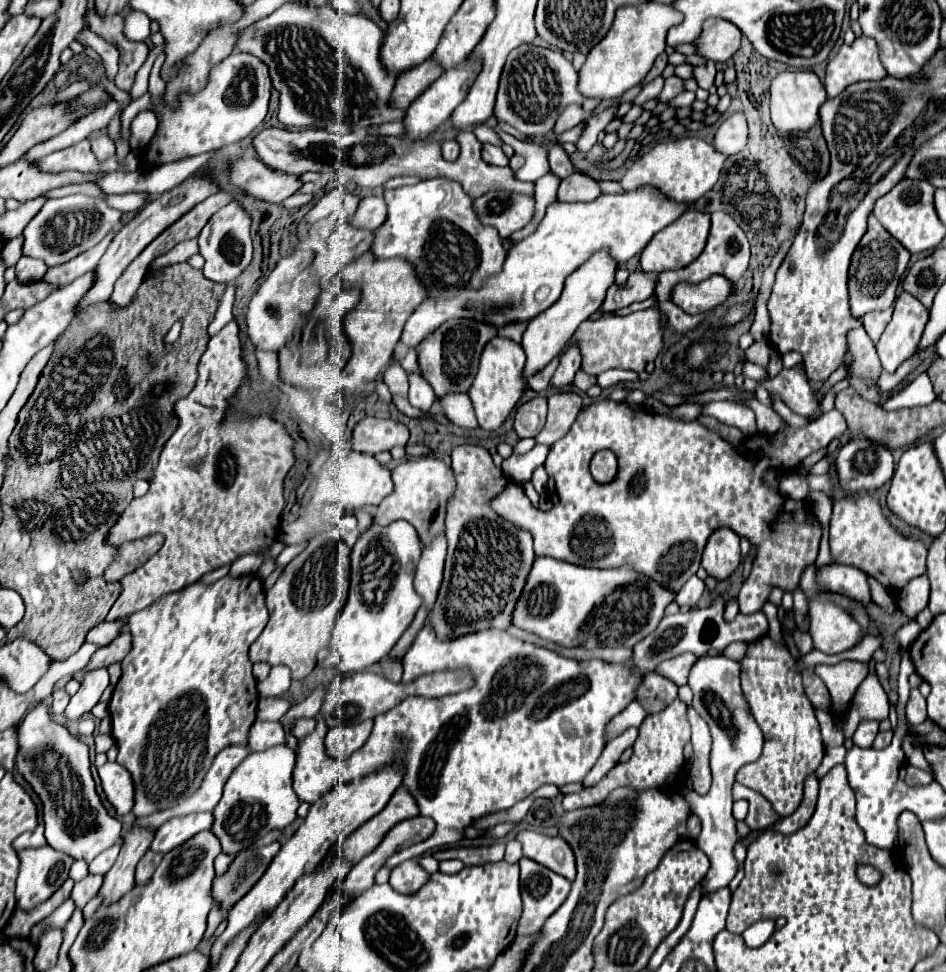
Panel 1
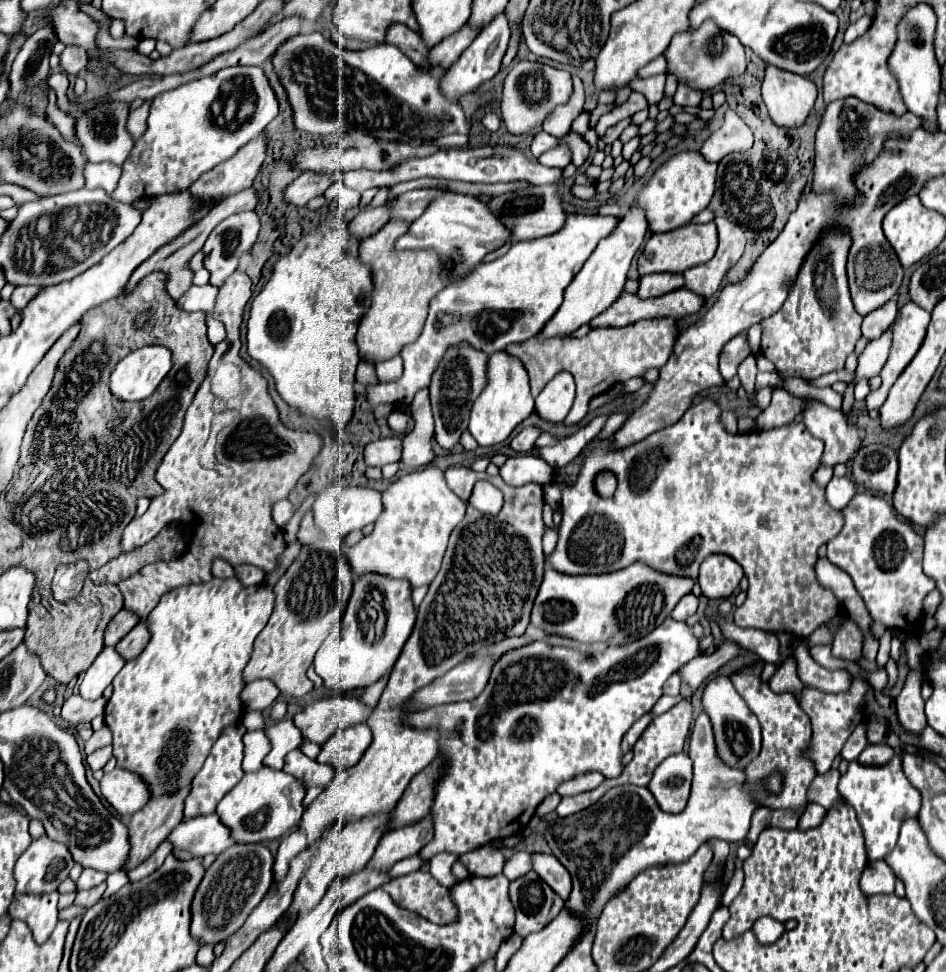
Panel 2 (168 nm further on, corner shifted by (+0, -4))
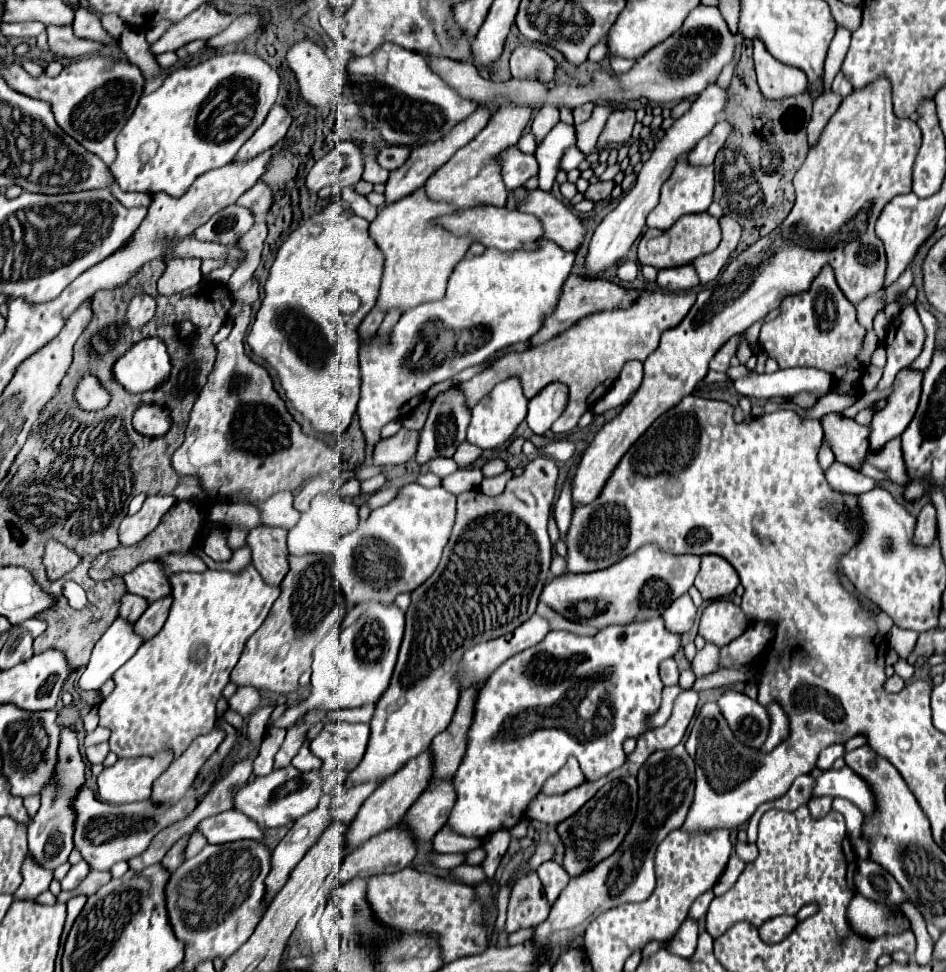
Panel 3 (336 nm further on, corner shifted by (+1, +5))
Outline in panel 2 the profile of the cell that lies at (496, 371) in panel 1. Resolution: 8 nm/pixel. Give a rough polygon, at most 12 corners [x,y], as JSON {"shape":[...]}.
{"shape":[[493,352],[469,432],[503,442],[533,412],[519,358]]}

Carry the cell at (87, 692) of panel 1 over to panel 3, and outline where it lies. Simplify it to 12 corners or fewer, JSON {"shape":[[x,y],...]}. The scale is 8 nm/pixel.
{"shape":[[118,617],[78,681],[100,687],[140,649],[134,623]]}

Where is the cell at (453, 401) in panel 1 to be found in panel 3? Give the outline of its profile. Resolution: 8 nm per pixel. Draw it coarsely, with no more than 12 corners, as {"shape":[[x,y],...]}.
{"shape":[[464,443],[456,449],[458,467],[470,467],[480,459],[482,449]]}

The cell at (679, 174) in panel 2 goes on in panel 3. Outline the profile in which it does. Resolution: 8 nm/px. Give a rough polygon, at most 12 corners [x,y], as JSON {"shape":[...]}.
{"shape":[[680,161],[646,225],[666,231],[682,215],[708,211],[712,165]]}

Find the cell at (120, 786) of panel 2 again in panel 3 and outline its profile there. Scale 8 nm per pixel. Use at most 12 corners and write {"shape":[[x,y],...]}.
{"shape":[[174,753],[118,759],[98,775],[106,803],[144,801]]}

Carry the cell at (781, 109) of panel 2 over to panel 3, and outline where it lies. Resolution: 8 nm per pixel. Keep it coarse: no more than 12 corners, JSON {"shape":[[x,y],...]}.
{"shape":[[754,39],[764,97],[784,99],[806,89],[806,75],[774,59]]}

